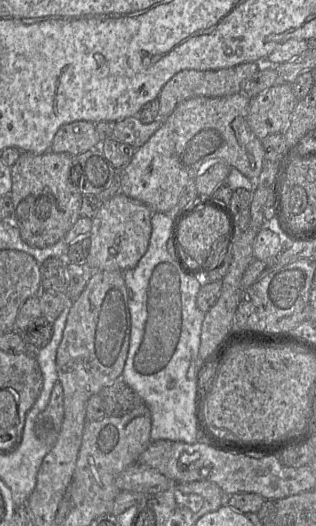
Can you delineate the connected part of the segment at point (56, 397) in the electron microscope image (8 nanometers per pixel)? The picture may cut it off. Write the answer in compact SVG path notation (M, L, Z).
M57 381L52 388L47 407L37 416L34 431L38 439L53 446L56 443L64 416L62 384Z

